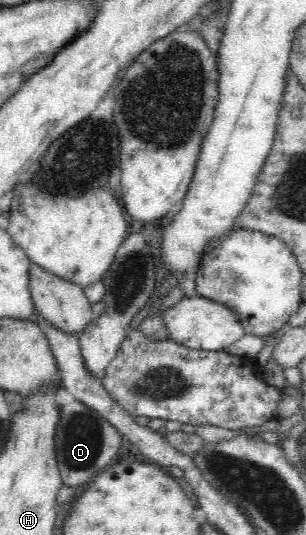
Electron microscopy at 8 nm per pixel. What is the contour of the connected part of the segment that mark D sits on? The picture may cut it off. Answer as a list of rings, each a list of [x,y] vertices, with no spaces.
[[[71,402],[61,408],[61,420],[55,428],[55,459],[65,486],[81,486],[83,482],[92,480],[97,472],[103,471],[112,464],[124,437],[117,432],[111,423],[99,413],[87,412],[87,405]]]

